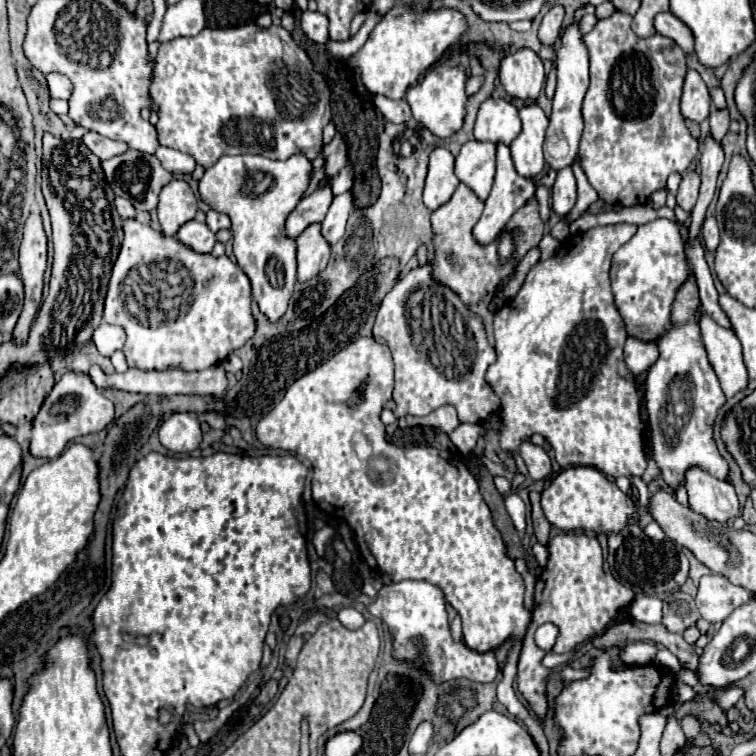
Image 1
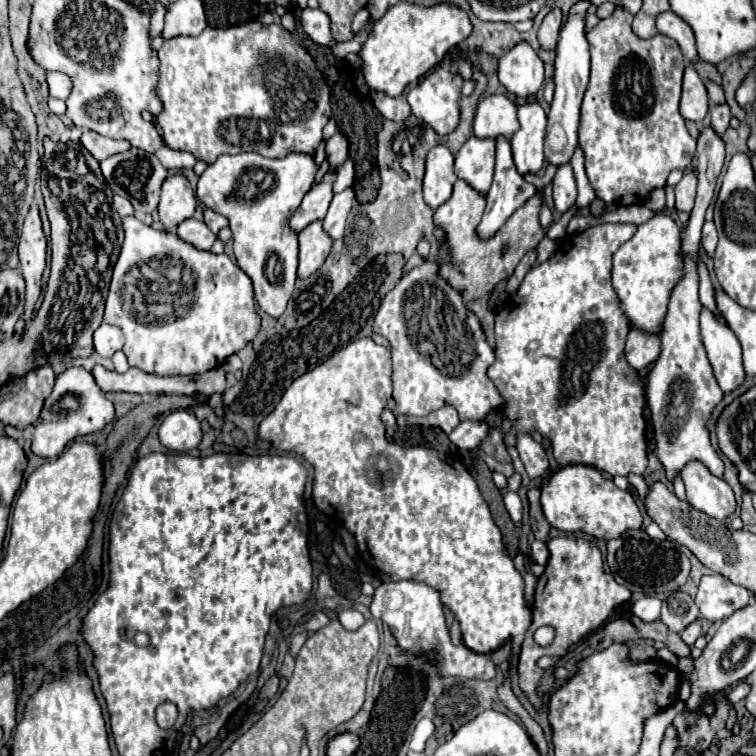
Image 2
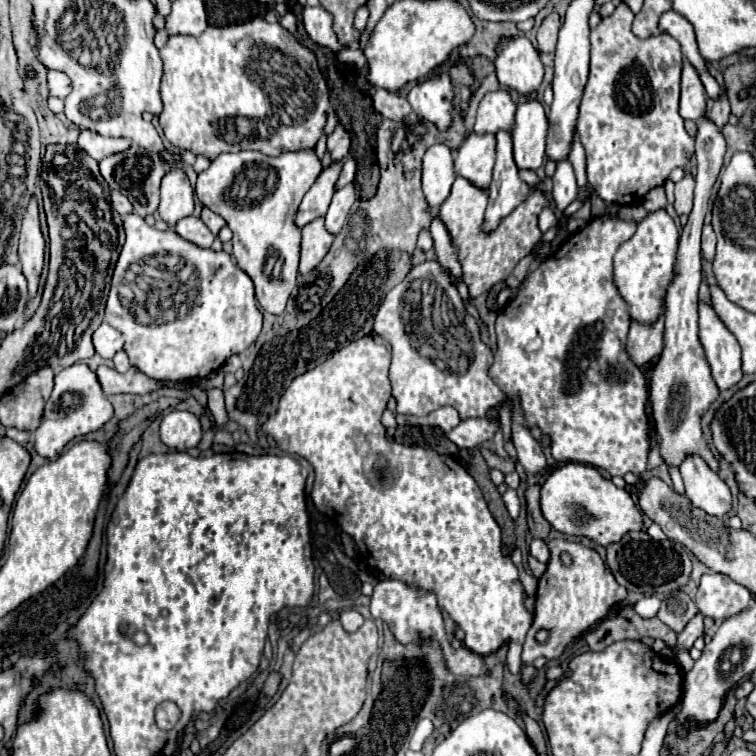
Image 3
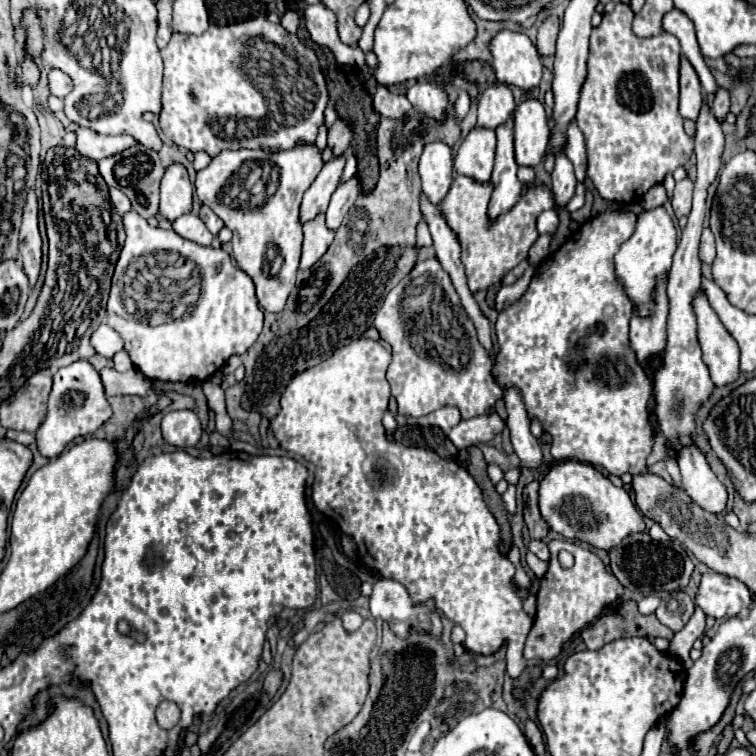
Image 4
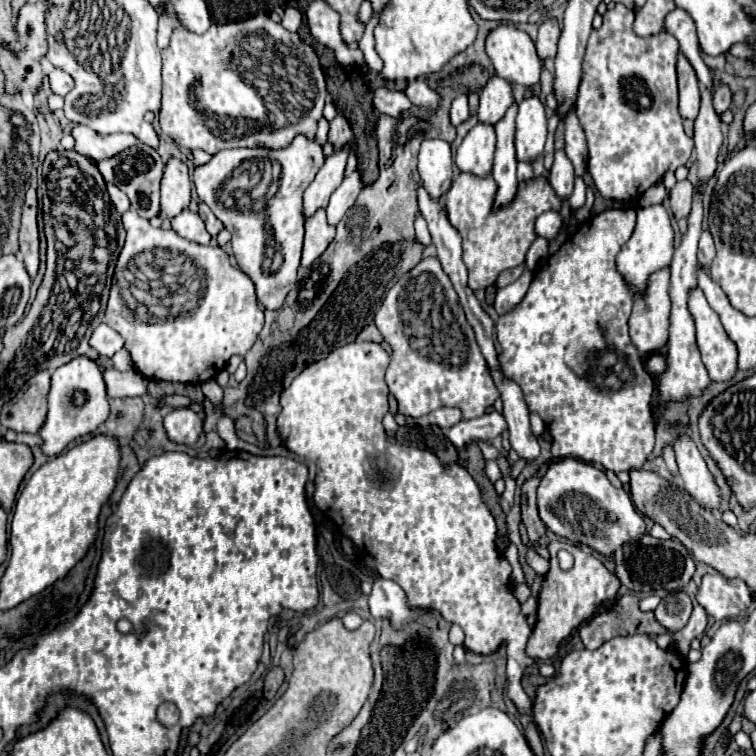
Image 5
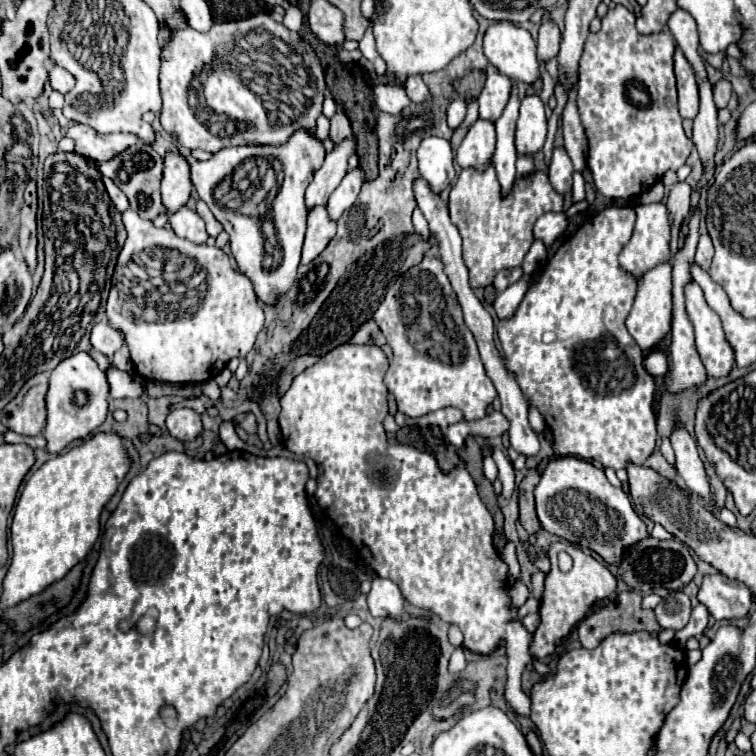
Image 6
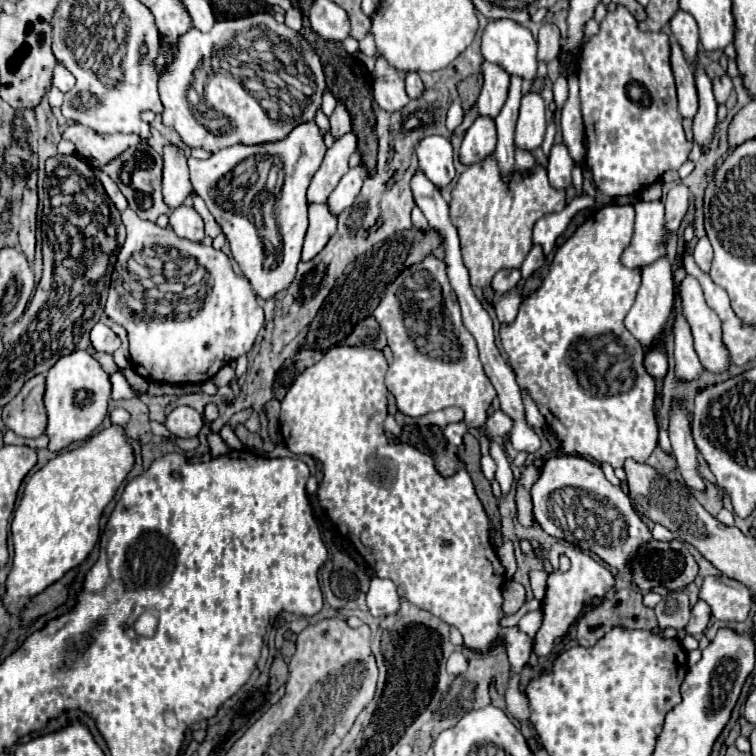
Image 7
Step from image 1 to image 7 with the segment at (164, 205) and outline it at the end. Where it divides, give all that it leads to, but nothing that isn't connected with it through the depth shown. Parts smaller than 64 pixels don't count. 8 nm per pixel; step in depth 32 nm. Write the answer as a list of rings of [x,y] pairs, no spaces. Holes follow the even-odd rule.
[[[166,144],[162,156],[164,156],[164,202],[170,208],[178,208],[184,202],[184,198],[192,192],[186,156],[184,150],[176,144]]]

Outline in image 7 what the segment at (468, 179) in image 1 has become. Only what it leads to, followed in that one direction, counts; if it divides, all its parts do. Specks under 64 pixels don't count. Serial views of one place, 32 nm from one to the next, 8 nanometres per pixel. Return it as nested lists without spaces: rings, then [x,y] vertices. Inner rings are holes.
[[[478,116],[464,134],[460,146],[460,160],[464,164],[476,164],[490,156],[496,148],[496,124],[490,116]]]

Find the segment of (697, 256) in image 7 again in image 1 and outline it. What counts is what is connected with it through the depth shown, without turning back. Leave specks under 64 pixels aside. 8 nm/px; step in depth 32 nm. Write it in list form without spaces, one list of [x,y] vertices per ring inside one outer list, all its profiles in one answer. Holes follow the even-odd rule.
[[[710,216],[704,220],[704,226],[702,226],[702,242],[704,242],[704,248],[708,252],[714,252],[716,246],[718,246],[718,226],[716,226],[716,218]]]

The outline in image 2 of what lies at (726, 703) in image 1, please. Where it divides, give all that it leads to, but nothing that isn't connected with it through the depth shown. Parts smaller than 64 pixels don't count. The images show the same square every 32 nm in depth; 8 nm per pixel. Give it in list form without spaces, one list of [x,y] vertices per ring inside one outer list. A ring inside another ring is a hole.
[[[739,682],[725,694],[725,699],[730,703],[736,703],[744,699],[751,690],[751,686],[745,682]]]

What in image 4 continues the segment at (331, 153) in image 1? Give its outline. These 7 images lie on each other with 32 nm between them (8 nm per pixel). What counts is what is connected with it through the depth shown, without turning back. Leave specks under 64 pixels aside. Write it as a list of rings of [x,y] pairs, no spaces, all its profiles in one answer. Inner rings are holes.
[[[338,118],[332,126],[330,126],[330,132],[328,132],[328,146],[332,148],[334,154],[344,154],[348,148],[350,148],[350,142],[352,142],[352,132],[348,128],[348,124]]]

